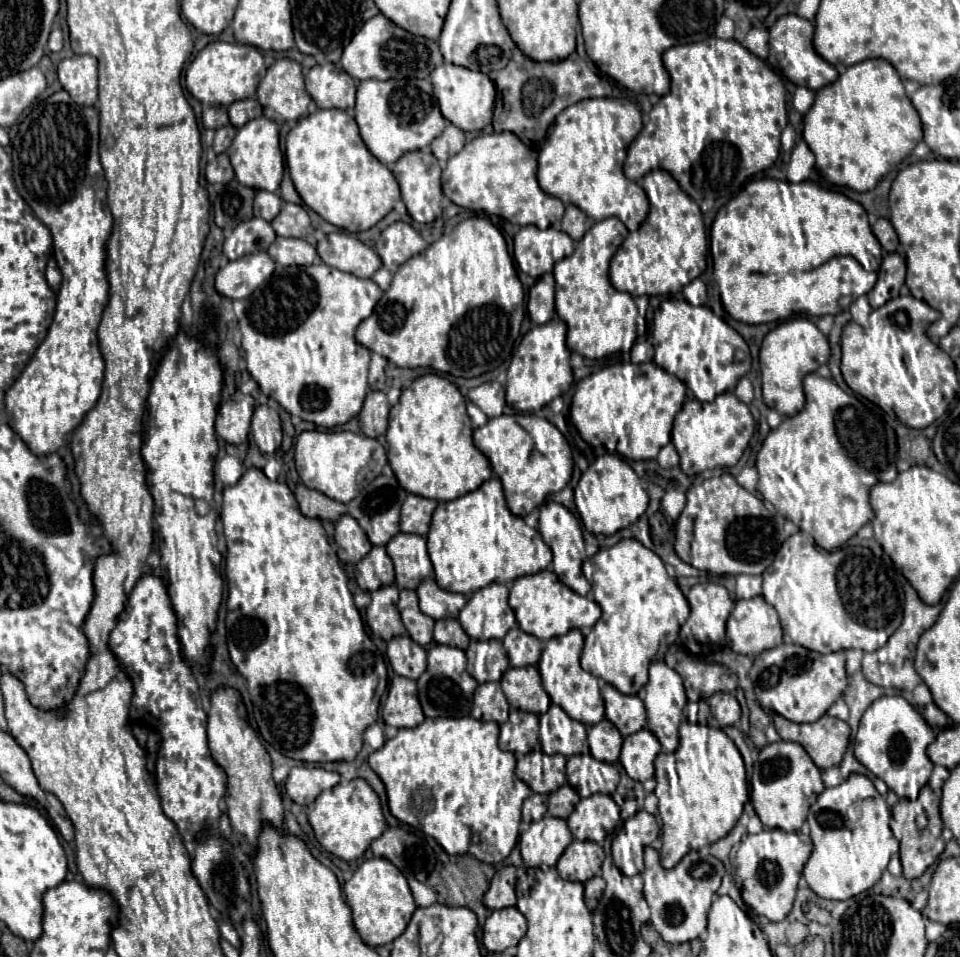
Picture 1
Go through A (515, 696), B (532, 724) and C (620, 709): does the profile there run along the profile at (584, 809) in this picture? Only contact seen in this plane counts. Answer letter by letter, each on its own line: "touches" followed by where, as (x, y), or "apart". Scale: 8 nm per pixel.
A: apart
B: apart
C: apart

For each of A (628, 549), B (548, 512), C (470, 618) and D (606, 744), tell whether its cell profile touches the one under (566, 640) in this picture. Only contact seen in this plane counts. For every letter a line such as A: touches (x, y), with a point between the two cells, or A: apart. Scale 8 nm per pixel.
A: touches (580, 662)
B: apart
C: apart
D: touches (596, 723)

